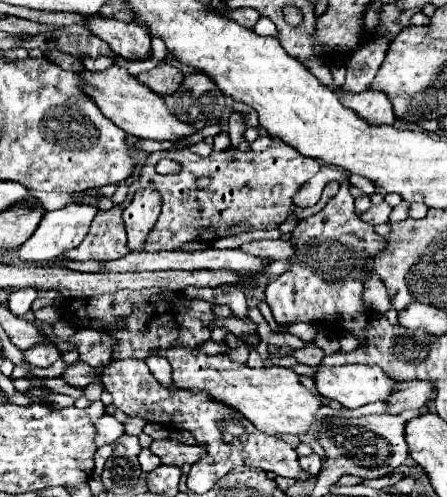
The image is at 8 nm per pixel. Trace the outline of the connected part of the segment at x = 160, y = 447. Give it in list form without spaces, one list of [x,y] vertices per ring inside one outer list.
[[[153,440],[153,444],[149,446],[149,450],[153,454],[157,454],[161,458],[161,464],[169,464],[169,466],[191,466],[195,464],[199,458],[205,456],[205,450],[199,444],[187,446],[175,440]]]

